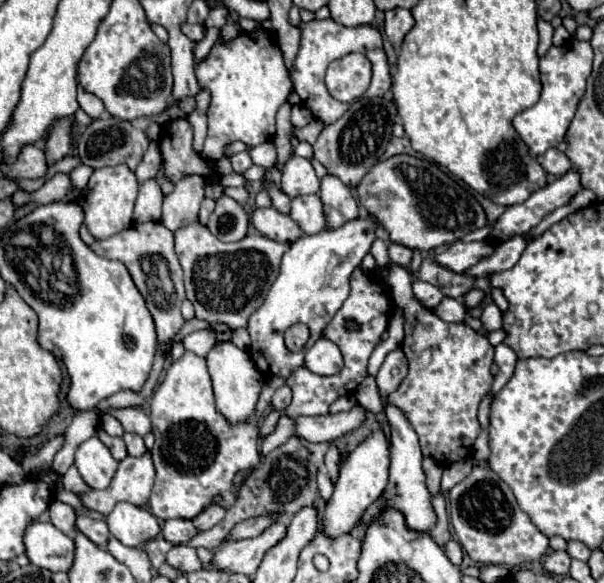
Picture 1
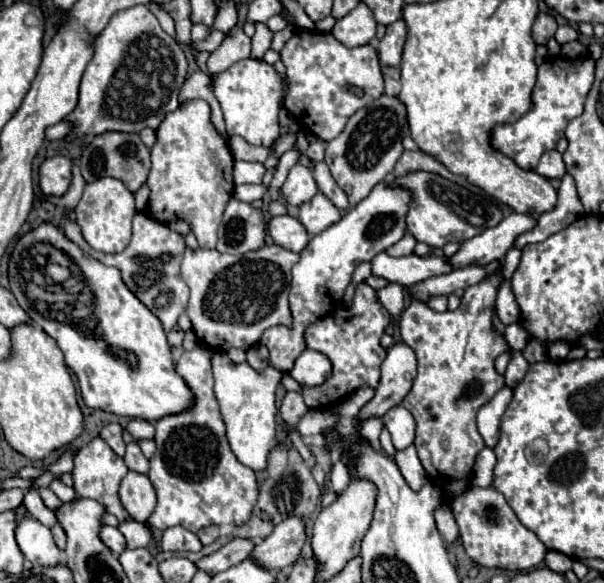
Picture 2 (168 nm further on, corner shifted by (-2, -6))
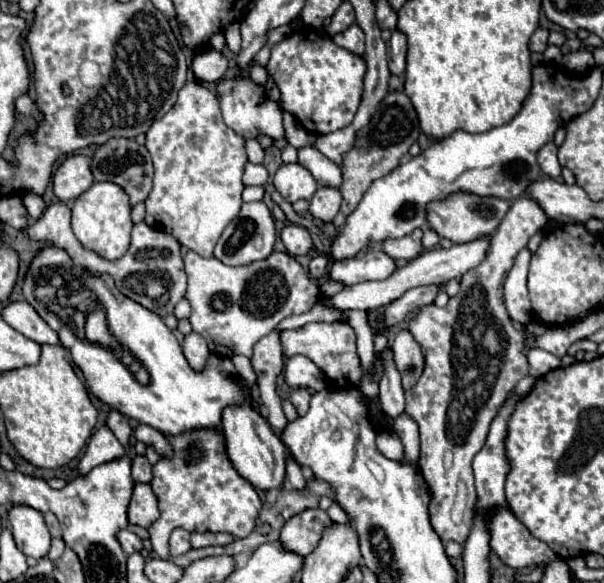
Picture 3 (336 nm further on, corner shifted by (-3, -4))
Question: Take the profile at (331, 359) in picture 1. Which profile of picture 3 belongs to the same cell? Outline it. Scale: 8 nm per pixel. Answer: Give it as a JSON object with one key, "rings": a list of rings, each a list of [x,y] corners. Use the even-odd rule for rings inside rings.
{"rings":[[[295,355],[287,359],[285,381],[291,387],[309,387],[315,391],[325,389],[325,373],[305,355]]]}

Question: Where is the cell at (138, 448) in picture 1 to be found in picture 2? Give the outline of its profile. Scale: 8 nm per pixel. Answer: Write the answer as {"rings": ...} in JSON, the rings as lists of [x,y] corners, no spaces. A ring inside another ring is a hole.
{"rings":[[[130,443],[126,445],[126,455],[124,455],[124,461],[128,465],[130,471],[136,471],[136,473],[142,473],[146,475],[148,473],[148,459],[142,455],[138,443]]]}

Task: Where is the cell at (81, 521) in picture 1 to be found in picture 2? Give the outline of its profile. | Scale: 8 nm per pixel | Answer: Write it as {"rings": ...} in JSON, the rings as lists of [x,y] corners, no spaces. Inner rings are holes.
{"rings":[[[104,525],[102,531],[100,531],[100,537],[102,537],[102,541],[112,549],[112,553],[116,553],[116,555],[120,555],[120,553],[126,549],[126,539],[124,539],[124,535],[118,531],[118,527],[108,527],[108,525]]]}

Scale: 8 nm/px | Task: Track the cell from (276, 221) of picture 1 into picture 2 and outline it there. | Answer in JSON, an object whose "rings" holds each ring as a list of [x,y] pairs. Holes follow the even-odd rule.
{"rings":[[[290,215],[274,217],[268,223],[268,233],[270,233],[270,237],[274,239],[276,245],[280,245],[288,251],[294,251],[294,253],[300,253],[310,241],[308,231],[304,229],[304,225]]]}

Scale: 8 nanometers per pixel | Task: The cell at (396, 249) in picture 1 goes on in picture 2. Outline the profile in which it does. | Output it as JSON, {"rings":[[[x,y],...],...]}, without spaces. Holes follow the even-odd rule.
{"rings":[[[406,233],[406,235],[396,243],[396,245],[388,247],[388,249],[386,249],[386,253],[388,253],[388,255],[392,255],[392,257],[412,255],[412,253],[414,253],[414,245],[416,245],[416,239],[414,239],[410,233]]]}

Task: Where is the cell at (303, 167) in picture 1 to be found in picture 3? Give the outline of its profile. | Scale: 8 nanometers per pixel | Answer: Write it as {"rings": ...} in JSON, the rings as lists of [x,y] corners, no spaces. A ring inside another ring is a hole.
{"rings":[[[299,163],[281,165],[273,177],[275,189],[283,195],[285,201],[295,203],[299,199],[311,199],[317,191],[317,183],[313,175]]]}

